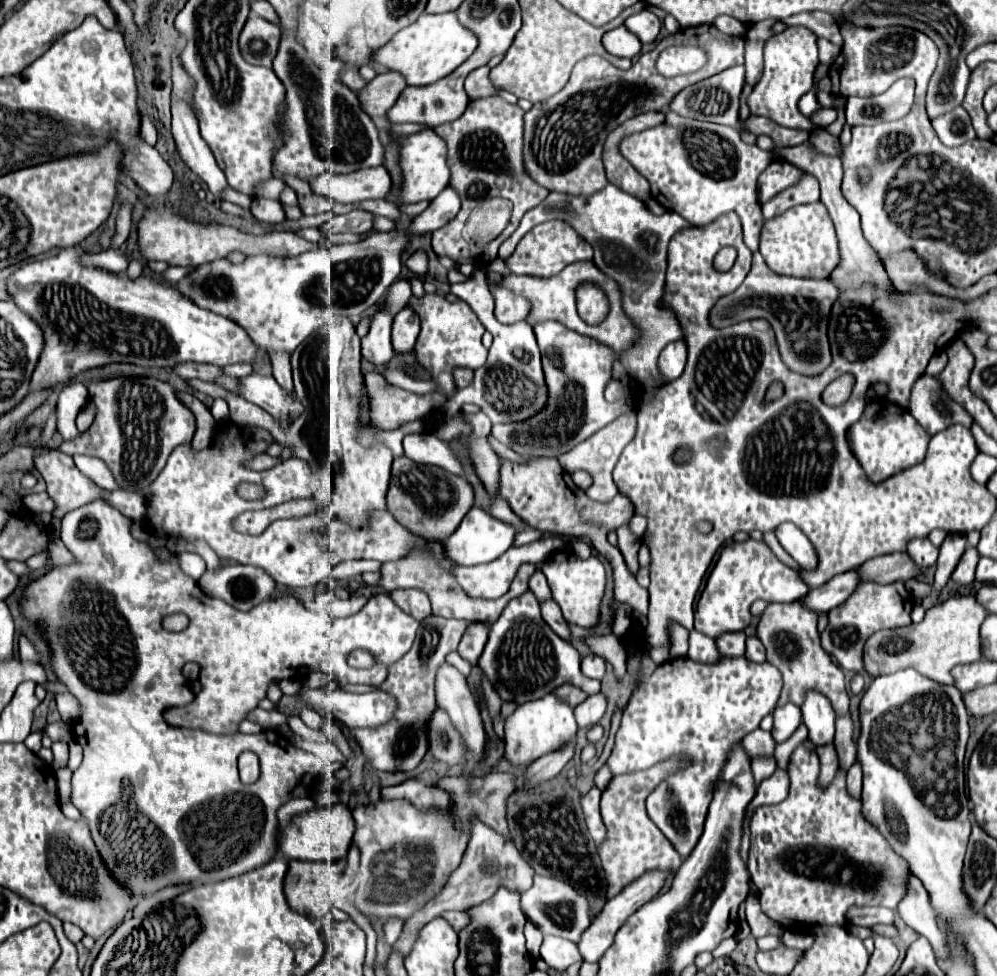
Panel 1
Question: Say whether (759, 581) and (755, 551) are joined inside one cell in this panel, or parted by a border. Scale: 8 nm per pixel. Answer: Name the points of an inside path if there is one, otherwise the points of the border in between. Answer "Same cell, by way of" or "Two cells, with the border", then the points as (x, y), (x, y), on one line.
Same cell, by way of (759, 565)

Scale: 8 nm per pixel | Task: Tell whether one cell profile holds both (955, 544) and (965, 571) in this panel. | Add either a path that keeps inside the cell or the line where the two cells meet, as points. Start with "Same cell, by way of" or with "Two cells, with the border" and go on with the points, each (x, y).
Two cells, with the border (950, 582), (950, 577), (968, 545)

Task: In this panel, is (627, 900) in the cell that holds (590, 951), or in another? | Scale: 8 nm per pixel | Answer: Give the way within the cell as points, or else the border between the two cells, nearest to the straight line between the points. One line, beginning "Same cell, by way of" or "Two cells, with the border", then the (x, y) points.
Same cell, by way of (604, 923)

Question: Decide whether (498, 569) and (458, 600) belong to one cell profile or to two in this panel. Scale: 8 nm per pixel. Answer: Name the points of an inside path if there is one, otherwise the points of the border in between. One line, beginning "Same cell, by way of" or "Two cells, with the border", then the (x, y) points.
Two cells, with the border (458, 566), (455, 570), (457, 582), (459, 582), (469, 596), (482, 599), (497, 599), (509, 591), (518, 569), (523, 564), (531, 563), (535, 565)

